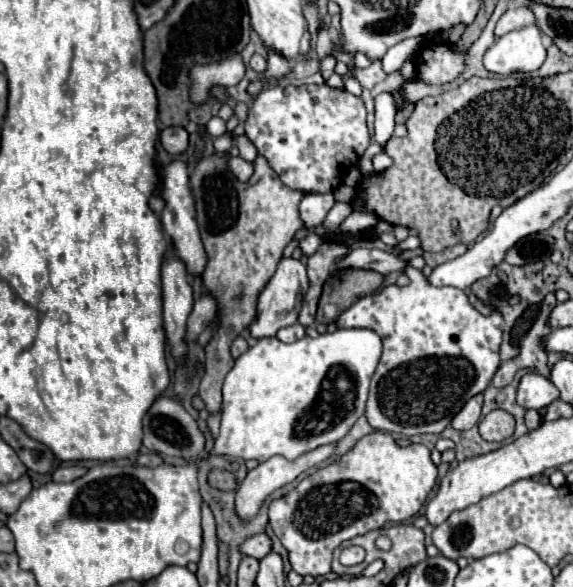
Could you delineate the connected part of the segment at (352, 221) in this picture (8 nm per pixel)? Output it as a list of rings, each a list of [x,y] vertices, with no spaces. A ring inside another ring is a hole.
[[[354,210],[354,212],[342,222],[342,230],[344,230],[344,232],[360,232],[360,230],[366,230],[366,228],[376,226],[376,222],[378,222],[378,216],[376,216],[376,214],[366,212],[366,210]]]

